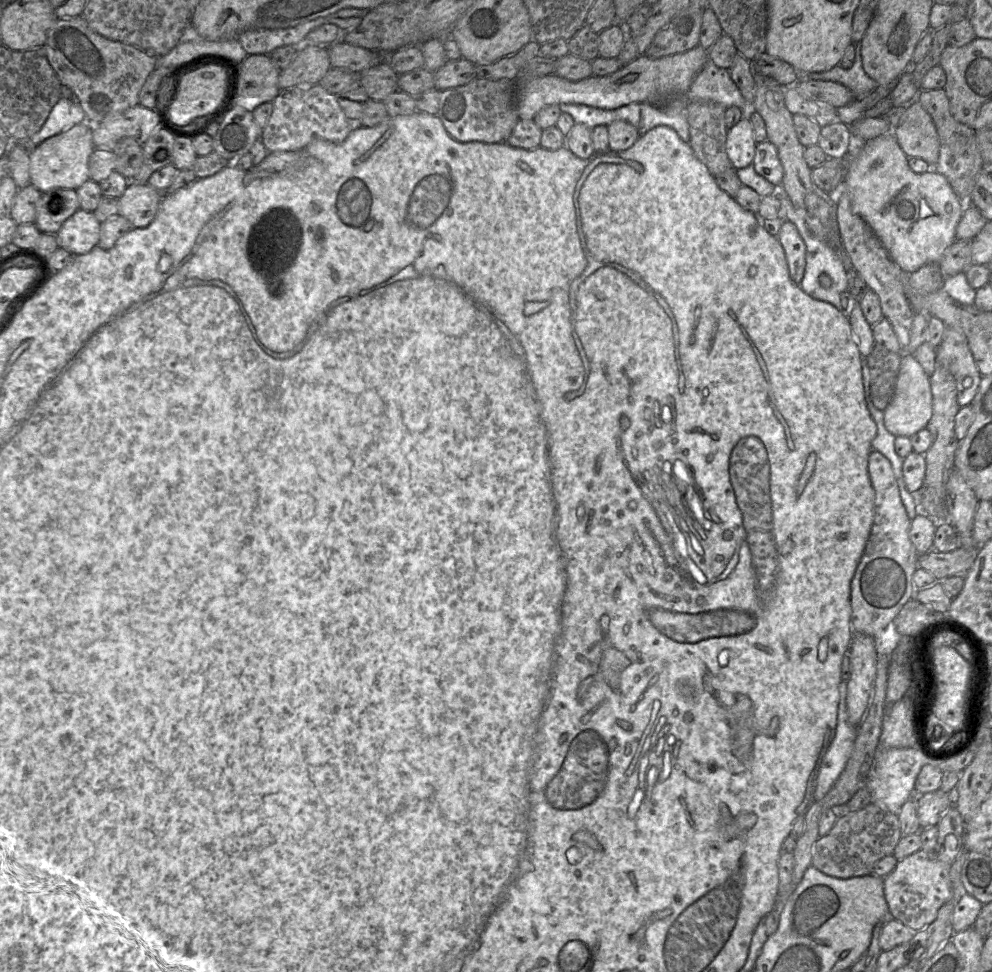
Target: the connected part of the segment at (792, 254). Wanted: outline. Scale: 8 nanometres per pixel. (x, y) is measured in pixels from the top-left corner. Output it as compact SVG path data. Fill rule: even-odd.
M784 220L777 238L785 251L790 277L799 285L806 266L805 242L796 225L789 220Z

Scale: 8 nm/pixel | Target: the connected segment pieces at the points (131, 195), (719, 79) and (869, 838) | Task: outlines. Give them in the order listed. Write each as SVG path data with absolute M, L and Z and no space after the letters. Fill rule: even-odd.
M130 182L119 199L119 214L127 218L133 227L146 227L155 218L163 194L149 184Z
M708 59L685 94L689 101L711 101L728 108L736 106L750 110L731 79L728 69L717 67Z
M871 802L859 811L839 815L832 829L815 842L812 865L824 874L842 879L868 875L881 858L893 854L901 837L898 815Z

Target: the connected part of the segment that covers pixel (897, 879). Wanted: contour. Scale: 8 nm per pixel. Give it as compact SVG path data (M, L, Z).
M920 849L899 860L895 869L883 878L890 916L915 932L926 928L936 919L938 910L951 898L950 866L938 860L934 850L926 852Z

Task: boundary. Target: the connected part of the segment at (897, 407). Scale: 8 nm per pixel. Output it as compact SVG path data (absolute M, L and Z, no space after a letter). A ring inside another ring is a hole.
M911 353L902 354L895 391L884 410L885 428L894 436L911 437L927 427L932 416L932 393L929 376Z

